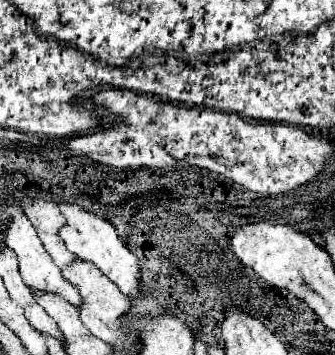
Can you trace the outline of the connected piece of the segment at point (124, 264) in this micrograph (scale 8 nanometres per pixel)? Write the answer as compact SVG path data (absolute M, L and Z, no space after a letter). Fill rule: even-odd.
M58 203L60 213L66 217L66 225L60 229L62 241L68 247L68 251L72 251L76 257L94 263L110 281L114 281L118 285L118 289L122 289L124 295L138 295L140 291L140 269L138 269L138 259L124 247L124 243L118 239L114 225L92 213L86 211L84 207L76 205L76 203Z

